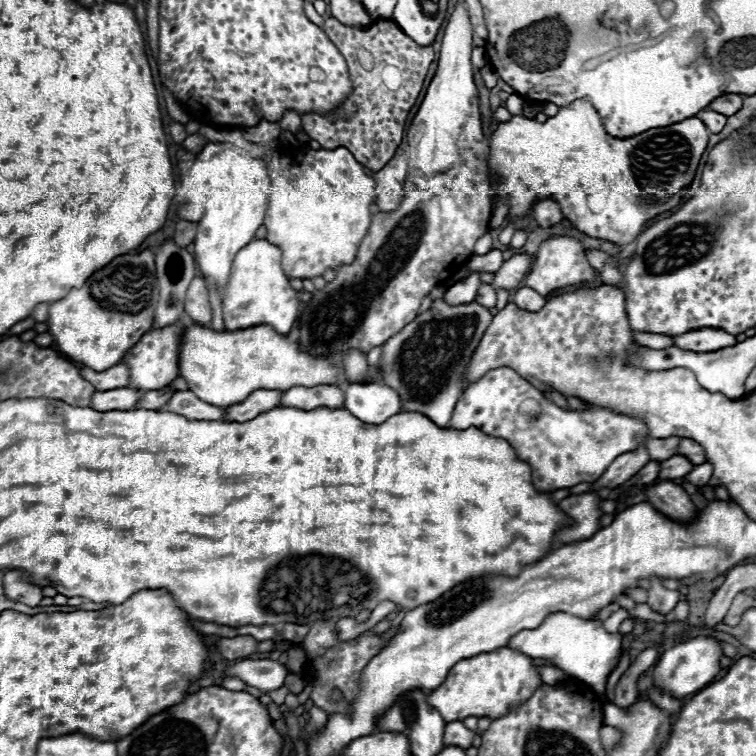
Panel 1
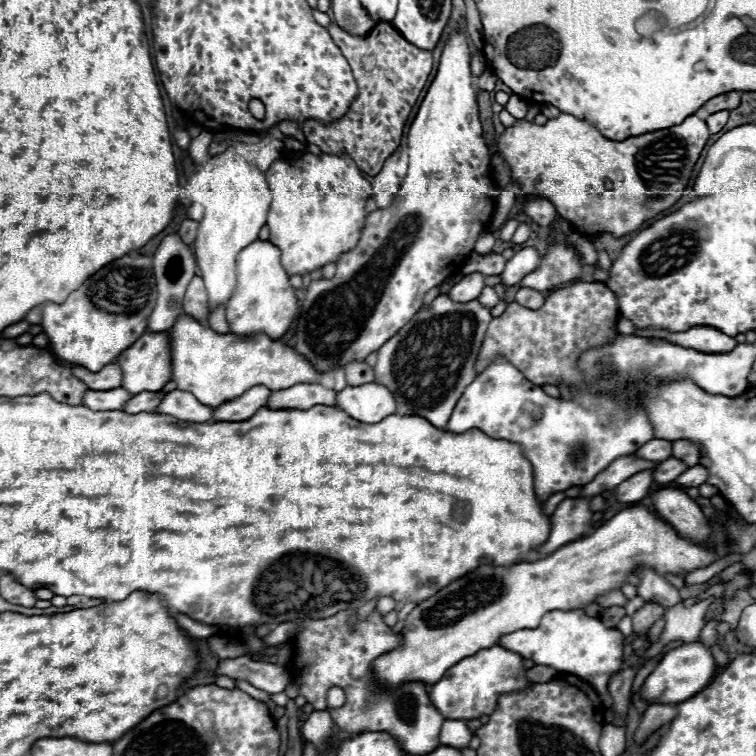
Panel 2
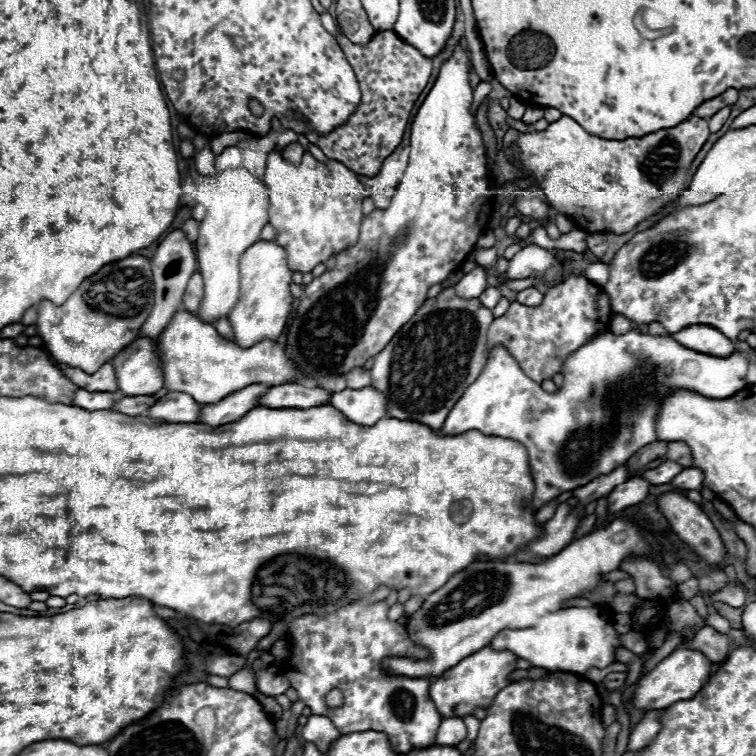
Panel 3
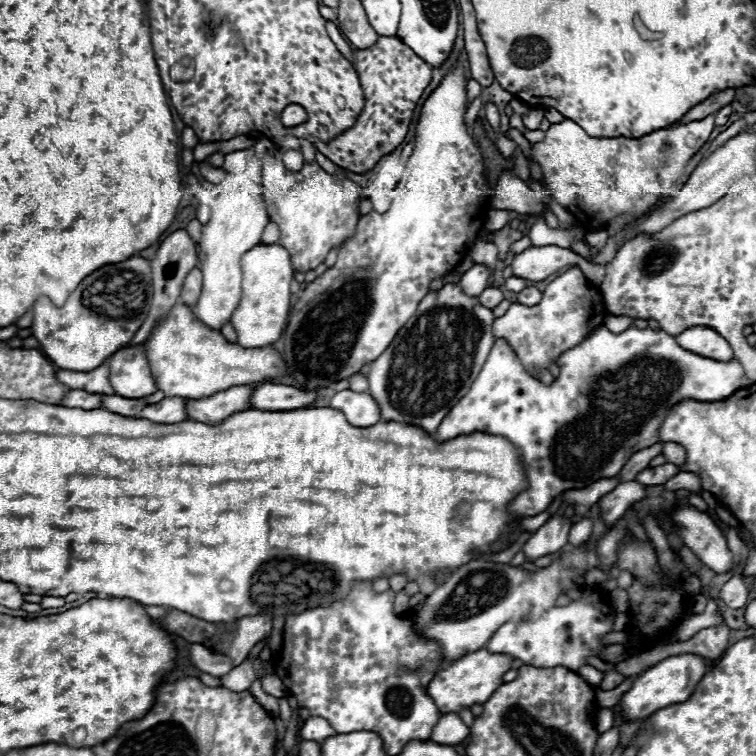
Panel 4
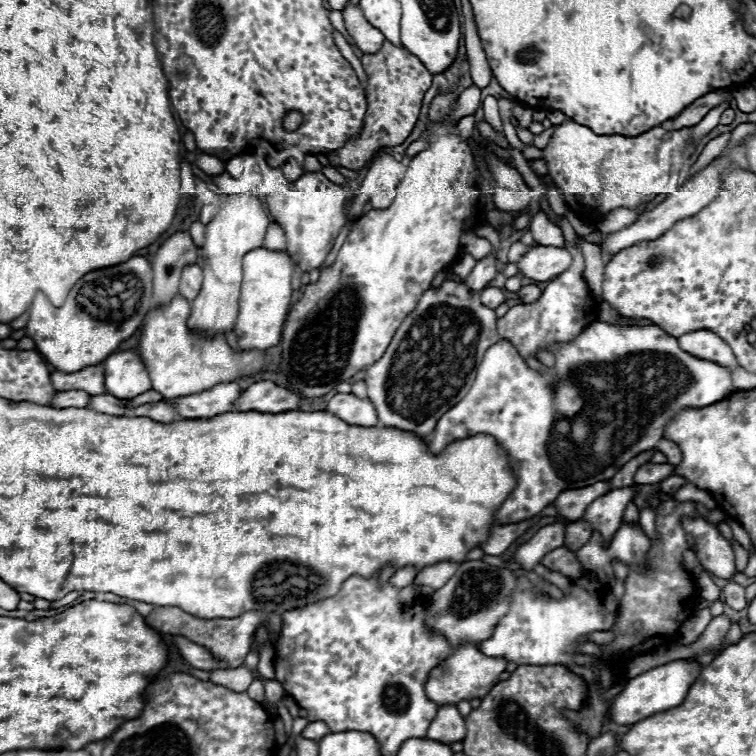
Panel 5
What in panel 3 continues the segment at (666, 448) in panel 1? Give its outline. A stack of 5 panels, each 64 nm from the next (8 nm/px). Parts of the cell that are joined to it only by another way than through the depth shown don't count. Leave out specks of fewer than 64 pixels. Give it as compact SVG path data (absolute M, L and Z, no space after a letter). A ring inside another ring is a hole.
M652 442L652 444L640 448L640 450L634 454L634 456L626 462L626 468L628 468L630 476L636 476L636 474L642 472L642 468L644 468L648 462L652 462L652 460L664 456L664 454L666 454L666 442Z

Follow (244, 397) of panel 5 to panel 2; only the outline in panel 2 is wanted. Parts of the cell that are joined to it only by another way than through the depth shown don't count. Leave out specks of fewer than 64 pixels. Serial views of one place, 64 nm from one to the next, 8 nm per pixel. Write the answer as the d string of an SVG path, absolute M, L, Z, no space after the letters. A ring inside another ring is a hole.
M294 384L284 390L274 390L268 398L268 408L296 408L308 410L312 406L334 406L336 392L320 384Z

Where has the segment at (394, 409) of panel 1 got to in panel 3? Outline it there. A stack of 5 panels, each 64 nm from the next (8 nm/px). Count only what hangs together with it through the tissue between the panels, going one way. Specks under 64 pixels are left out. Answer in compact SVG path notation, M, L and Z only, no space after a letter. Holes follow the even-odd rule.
M372 386L362 390L334 392L330 404L338 408L350 422L360 426L372 426L386 416L386 398Z

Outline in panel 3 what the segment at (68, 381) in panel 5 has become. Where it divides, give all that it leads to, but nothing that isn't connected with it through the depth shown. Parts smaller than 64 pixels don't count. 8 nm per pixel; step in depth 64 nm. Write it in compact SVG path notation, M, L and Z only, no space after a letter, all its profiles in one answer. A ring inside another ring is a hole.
M104 364L98 372L94 374L86 374L78 368L66 368L64 376L76 384L78 388L84 388L88 392L116 392L116 376L114 376L114 368L112 364Z

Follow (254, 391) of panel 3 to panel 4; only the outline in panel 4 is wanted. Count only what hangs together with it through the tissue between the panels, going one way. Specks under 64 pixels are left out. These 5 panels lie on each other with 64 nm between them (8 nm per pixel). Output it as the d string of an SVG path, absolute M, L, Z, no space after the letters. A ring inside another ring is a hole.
M232 386L206 398L190 398L186 404L186 412L192 420L218 424L230 414L248 410L250 392L252 392L252 386Z

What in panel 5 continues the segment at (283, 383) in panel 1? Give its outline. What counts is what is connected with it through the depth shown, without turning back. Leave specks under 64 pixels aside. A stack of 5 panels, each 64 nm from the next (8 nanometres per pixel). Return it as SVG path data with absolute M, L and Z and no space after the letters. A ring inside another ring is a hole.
M176 294L168 304L152 308L138 328L138 344L136 352L140 354L142 362L152 380L152 390L160 392L164 398L178 398L188 394L198 394L202 390L212 388L220 382L236 382L244 376L262 372L262 368L270 362L266 352L236 352L232 350L222 336L206 338L196 336L186 326L190 316L190 302Z

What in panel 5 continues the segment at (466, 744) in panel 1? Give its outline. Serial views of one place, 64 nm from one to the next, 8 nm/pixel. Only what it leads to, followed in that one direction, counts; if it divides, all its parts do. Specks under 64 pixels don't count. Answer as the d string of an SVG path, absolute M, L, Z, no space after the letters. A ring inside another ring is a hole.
M446 704L446 706L438 708L438 714L432 720L426 738L450 744L450 742L460 742L464 738L464 734L466 734L464 718L460 716L456 706Z

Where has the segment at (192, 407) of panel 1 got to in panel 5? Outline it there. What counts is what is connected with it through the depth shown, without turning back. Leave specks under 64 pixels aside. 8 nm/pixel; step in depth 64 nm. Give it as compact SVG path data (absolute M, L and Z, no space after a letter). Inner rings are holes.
M166 402L142 404L142 406L138 406L138 408L132 408L130 414L132 414L132 416L146 416L146 418L152 418L152 420L162 422L162 424L168 424L168 422L178 420L174 406L170 406L170 404L166 404Z

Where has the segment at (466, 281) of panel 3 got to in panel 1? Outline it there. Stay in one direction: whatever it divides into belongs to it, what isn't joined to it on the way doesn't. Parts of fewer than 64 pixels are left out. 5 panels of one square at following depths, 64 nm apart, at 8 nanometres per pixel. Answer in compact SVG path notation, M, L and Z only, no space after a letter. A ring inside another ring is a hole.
M470 274L468 278L464 278L462 282L456 282L454 286L450 286L444 294L444 300L452 306L458 306L458 304L468 304L468 302L474 302L476 300L476 294L478 294L478 288L480 288L482 280L480 280L480 274Z

